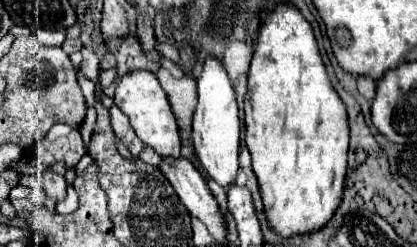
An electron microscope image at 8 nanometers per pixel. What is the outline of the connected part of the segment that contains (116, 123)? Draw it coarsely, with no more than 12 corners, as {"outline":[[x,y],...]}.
{"outline":[[118,106],[110,108],[114,134],[138,156],[144,148],[128,116]]}

